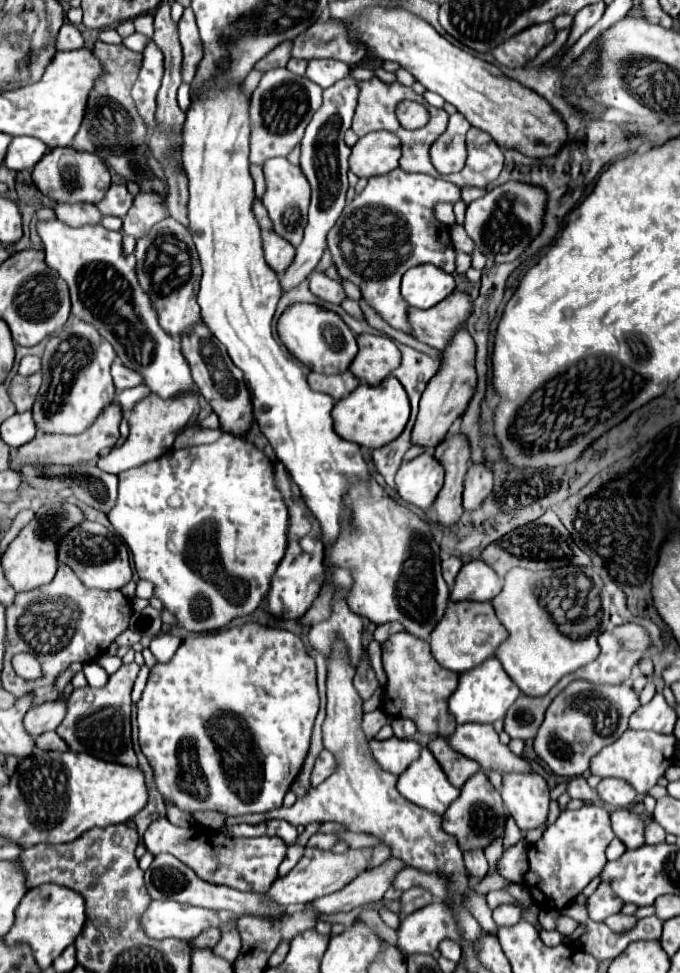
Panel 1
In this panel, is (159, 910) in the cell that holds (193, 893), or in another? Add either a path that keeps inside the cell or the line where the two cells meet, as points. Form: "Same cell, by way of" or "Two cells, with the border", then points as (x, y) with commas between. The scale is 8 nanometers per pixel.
Two cells, with the border (153, 900), (178, 901), (178, 903), (189, 903), (190, 905), (215, 910), (230, 910), (240, 914)

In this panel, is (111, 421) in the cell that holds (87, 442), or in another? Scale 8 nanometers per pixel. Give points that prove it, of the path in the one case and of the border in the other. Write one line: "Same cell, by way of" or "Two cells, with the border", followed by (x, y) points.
Same cell, by way of (94, 435)

